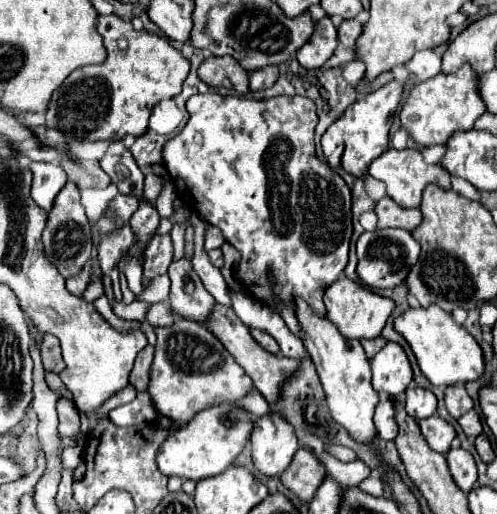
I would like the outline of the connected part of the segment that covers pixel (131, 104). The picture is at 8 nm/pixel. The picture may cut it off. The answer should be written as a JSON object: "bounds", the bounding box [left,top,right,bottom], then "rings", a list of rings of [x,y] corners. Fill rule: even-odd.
{"bounds":[47,16,189,140],"rings":[[[99,16],[97,32],[105,40],[107,60],[99,66],[83,66],[67,76],[61,88],[51,98],[47,110],[47,128],[65,134],[71,140],[121,140],[123,136],[141,136],[149,128],[149,116],[159,100],[175,98],[181,92],[181,84],[189,74],[189,60],[181,56],[163,36],[139,32],[123,18]],[[125,38],[129,42],[129,52],[121,54],[117,50],[117,40]],[[103,78],[103,80],[93,80]],[[67,118],[67,126],[65,126]]]}

